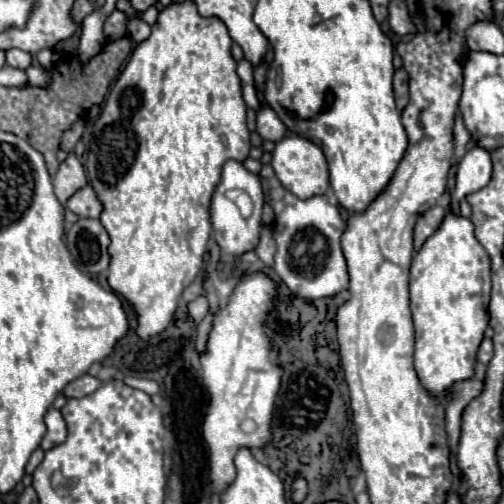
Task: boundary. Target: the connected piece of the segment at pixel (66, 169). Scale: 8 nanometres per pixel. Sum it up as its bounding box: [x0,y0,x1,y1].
[52,155,86,203]

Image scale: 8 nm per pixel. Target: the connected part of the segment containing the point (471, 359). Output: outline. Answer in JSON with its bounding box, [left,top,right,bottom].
[410,209,490,397]

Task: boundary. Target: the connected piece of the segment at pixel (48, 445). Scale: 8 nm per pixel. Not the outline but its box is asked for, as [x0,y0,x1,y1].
[40,407,66,451]

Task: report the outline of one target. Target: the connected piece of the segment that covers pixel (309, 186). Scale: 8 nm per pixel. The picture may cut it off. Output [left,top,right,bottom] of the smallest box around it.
[272,135,328,197]

